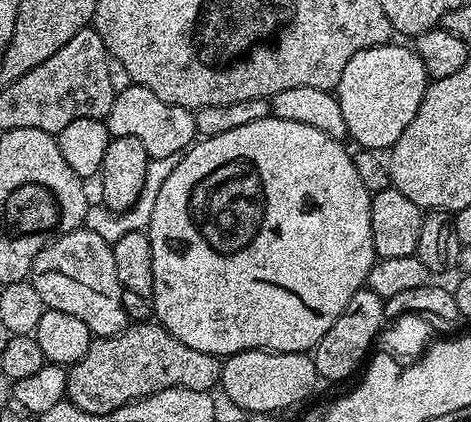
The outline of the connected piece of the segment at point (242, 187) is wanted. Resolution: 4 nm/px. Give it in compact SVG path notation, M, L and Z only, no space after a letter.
M268 118L249 122L249 126L237 126L237 130L228 130L226 134L200 139L180 155L173 174L161 185L153 206L153 218L145 229L153 246L153 290L149 297L153 316L173 338L185 342L185 346L193 346L193 350L220 358L248 350L310 353L319 340L325 338L329 326L333 326L333 322L341 318L341 310L349 306L349 298L366 285L369 270L377 259L371 225L372 193L365 190L352 153L343 147L340 141L329 138L329 134L313 130L313 126Z

